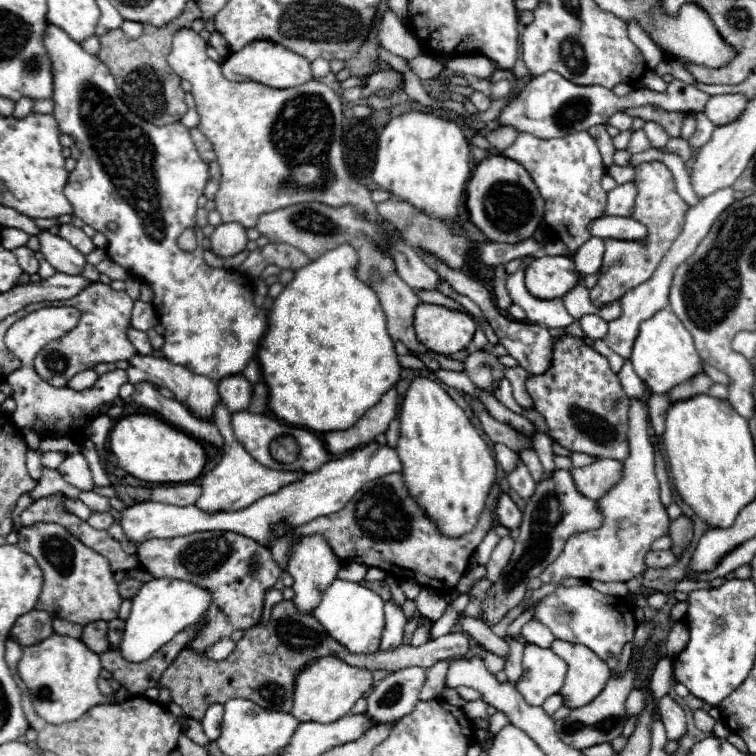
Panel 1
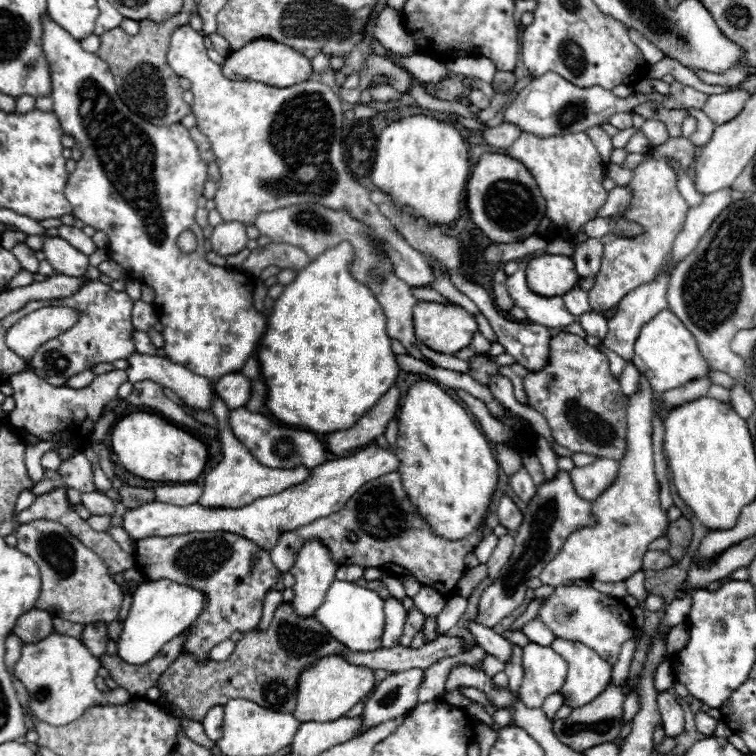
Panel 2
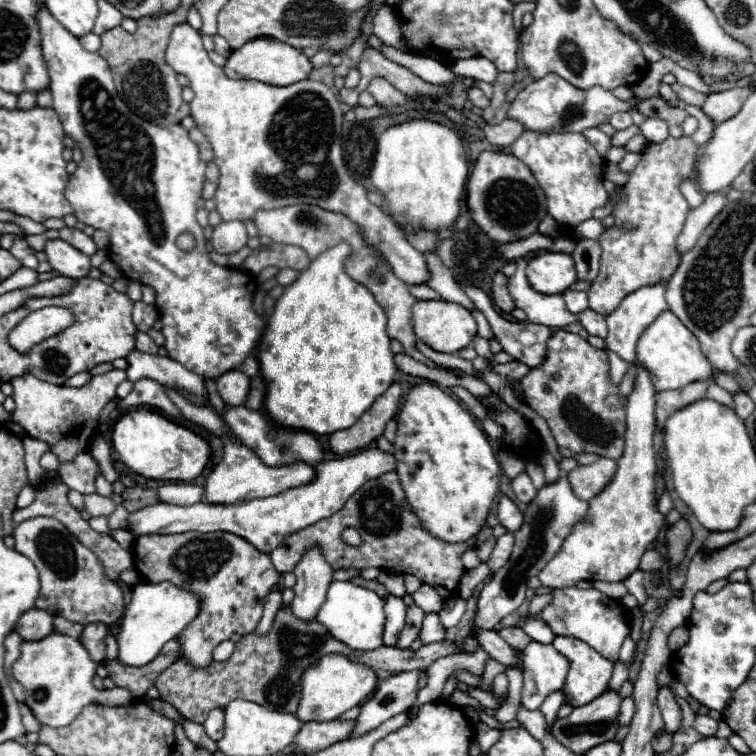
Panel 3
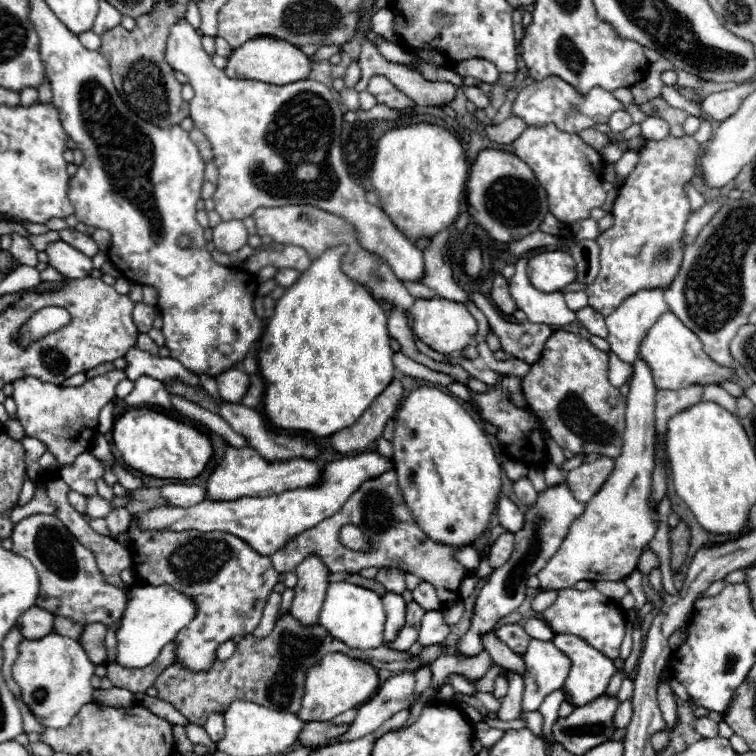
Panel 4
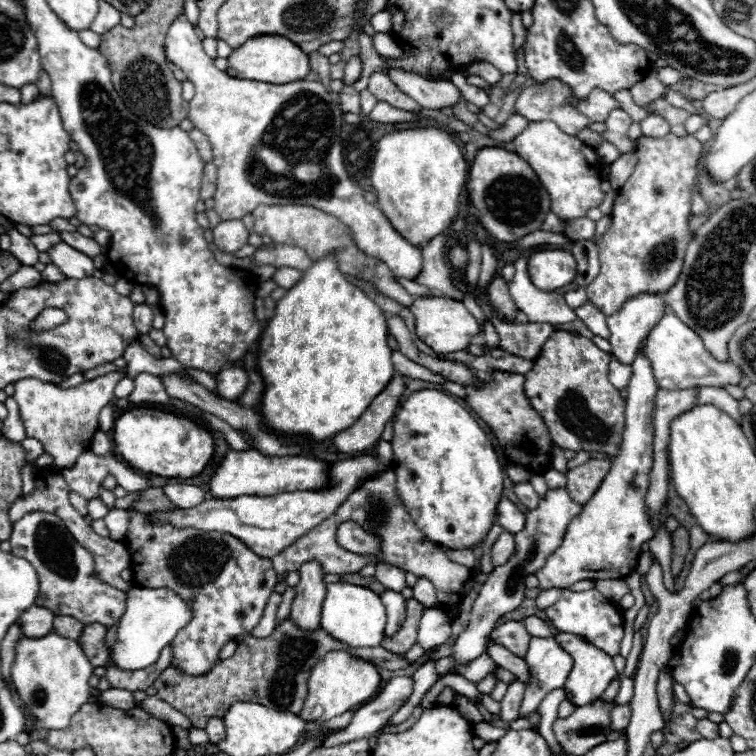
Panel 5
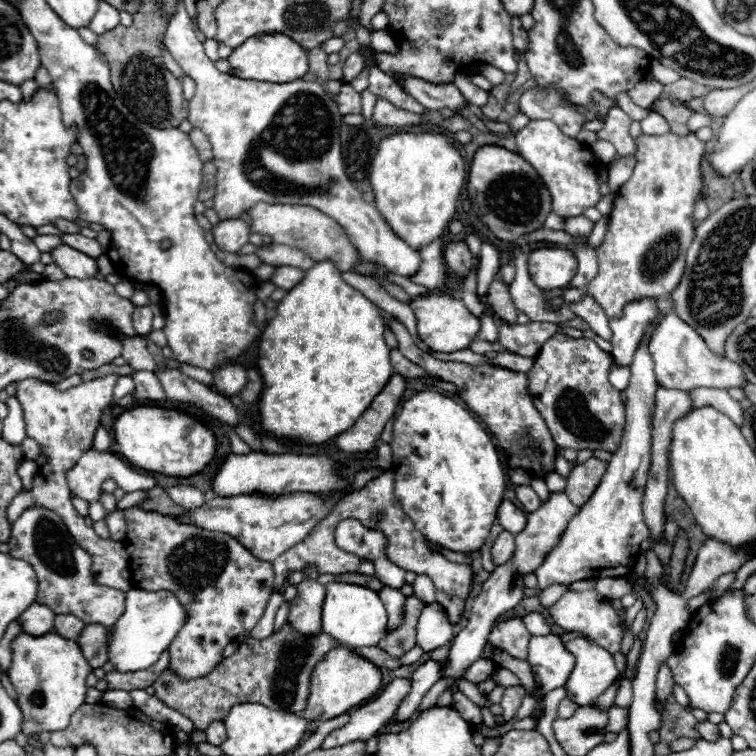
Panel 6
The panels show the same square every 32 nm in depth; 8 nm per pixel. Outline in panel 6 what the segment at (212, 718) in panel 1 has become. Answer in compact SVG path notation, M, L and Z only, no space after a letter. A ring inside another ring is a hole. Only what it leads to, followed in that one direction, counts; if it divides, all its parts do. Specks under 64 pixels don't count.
M212 722L208 728L206 728L206 738L210 744L214 746L220 746L224 740L226 740L226 728L222 722Z

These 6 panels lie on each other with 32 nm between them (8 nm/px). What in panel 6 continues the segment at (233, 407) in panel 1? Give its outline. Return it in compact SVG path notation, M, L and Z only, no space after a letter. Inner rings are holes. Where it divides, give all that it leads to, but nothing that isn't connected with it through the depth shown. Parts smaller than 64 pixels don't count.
M228 364L214 372L214 384L226 398L240 394L244 390L246 382L248 382L246 368L240 364Z

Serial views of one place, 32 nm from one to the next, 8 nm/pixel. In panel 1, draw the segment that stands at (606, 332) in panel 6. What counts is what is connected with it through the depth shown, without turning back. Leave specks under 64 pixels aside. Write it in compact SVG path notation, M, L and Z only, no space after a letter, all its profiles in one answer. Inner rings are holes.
M594 314L584 316L584 318L580 318L578 322L580 322L580 326L582 326L586 338L602 340L602 338L606 336L606 332L608 332L608 322L602 320L602 318L598 318L598 316L594 316Z

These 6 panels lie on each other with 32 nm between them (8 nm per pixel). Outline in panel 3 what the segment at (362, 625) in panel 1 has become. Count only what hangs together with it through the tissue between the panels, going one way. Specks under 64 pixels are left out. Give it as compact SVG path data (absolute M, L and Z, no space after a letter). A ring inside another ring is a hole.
M334 582L334 590L328 590L324 606L318 610L316 620L334 634L340 642L350 646L352 650L376 650L382 646L382 632L384 632L384 610L382 610L384 600L362 586L354 586L350 582ZM382 616L382 622L380 622Z

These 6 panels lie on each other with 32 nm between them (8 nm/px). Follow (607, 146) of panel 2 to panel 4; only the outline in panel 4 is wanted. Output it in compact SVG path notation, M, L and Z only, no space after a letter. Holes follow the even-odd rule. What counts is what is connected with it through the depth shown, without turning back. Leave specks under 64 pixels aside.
M586 128L586 130L582 130L580 136L582 136L586 142L590 142L590 146L594 146L598 152L602 152L606 144L610 144L608 136L602 134L602 132L598 132L598 130L594 130L594 128Z

